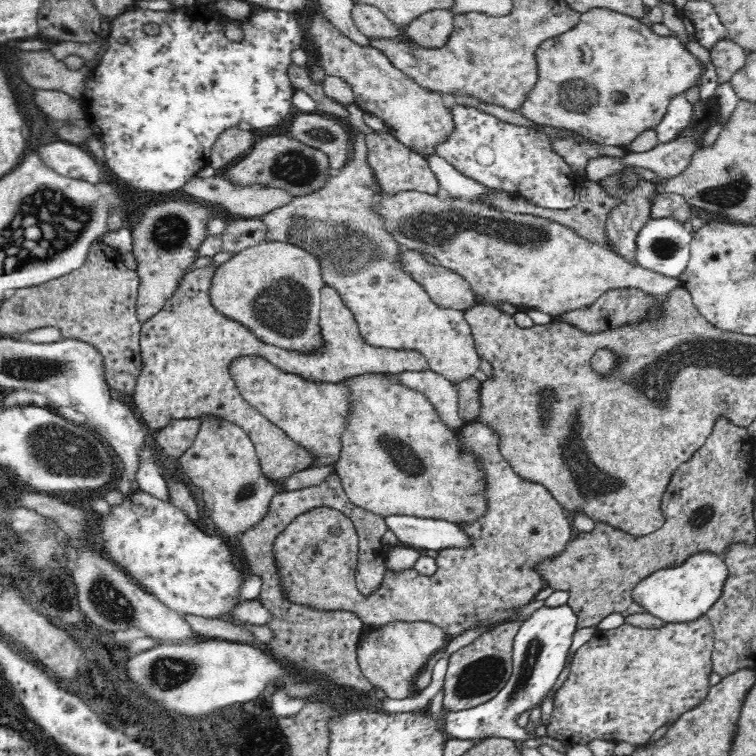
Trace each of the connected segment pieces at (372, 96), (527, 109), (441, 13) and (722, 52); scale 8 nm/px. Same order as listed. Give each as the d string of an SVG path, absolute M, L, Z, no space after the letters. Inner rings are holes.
M320 13L312 14L308 24L309 36L312 37L320 53L320 61L322 61L322 65L326 69L327 76L336 76L342 82L345 82L353 94L353 101L363 111L368 110L390 123L394 127L394 131L396 131L396 139L404 144L404 146L409 148L410 145L414 145L416 150L434 153L433 144L443 139L452 126L447 108L442 103L441 94L429 93L422 90L403 70L396 67L382 50L373 48L371 45L365 46L364 44L356 43L350 37L344 36L344 34L338 32L338 30L326 22Z
M604 8L581 14L576 28L543 42L533 57L536 80L520 112L538 123L578 131L604 146L626 148L639 132L655 128L669 100L698 83L701 75L701 62L672 35L659 35L646 21Z
M434 9L407 25L408 34L424 47L440 47L453 29L453 14L448 9Z
M718 42L712 58L720 84L731 79L746 66L748 52L733 42Z

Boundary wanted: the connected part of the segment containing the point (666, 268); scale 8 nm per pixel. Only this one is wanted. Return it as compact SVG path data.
M649 218L637 234L636 252L632 255L633 263L652 273L667 278L677 278L687 266L692 237L693 233L690 233L683 224L676 222L673 218Z

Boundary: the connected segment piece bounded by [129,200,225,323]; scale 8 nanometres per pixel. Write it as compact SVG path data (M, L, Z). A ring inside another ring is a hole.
M166 200L144 208L142 213L136 216L136 222L130 224L132 256L136 261L136 270L139 277L139 290L137 300L137 315L139 320L144 323L146 320L161 312L167 300L170 300L180 289L184 278L190 273L190 270L198 264L198 260L203 256L201 254L202 246L210 236L210 222L218 216L225 214L225 208L219 202L196 202L196 200Z

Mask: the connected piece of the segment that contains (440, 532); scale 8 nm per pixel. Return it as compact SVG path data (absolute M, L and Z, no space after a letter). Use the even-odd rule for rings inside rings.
M392 515L383 517L383 523L398 537L399 544L416 549L440 550L465 542L460 531L446 519Z

